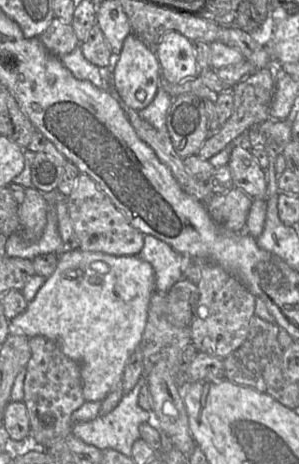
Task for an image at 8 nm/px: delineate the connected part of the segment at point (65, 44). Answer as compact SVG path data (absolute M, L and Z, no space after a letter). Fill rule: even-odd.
M56 17L52 19L47 29L39 36L39 39L47 50L59 59L80 45L72 25L64 23Z

